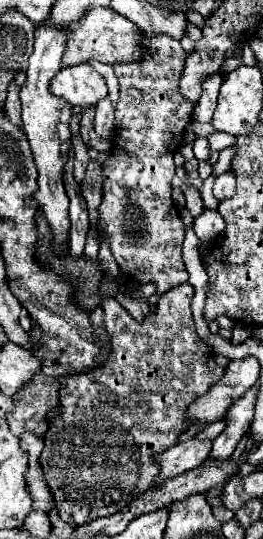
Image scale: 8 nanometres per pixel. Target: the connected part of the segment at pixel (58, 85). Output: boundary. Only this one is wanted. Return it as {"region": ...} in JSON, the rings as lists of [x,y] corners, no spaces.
{"region":[[[81,63],[75,67],[63,67],[51,81],[51,91],[69,101],[71,105],[87,107],[107,97],[105,79],[89,65]]]}

